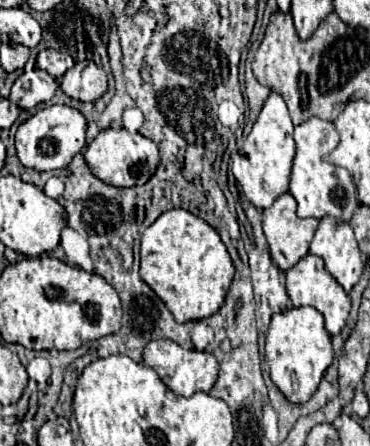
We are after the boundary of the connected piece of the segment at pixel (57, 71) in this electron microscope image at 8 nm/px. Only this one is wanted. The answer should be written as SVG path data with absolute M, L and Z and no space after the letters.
M45 49L37 54L37 66L51 74L55 80L59 80L71 66L71 56L67 54L67 49L61 50Z

